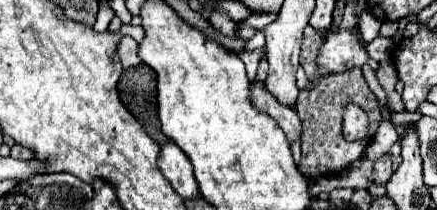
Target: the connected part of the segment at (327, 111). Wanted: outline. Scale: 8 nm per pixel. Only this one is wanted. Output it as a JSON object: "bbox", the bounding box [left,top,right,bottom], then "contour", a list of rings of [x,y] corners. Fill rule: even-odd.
{"bbox":[295,26,381,178],"contour":[[[307,26],[305,32],[303,32],[299,62],[305,70],[305,74],[309,76],[309,80],[313,82],[313,88],[307,90],[307,92],[299,92],[299,100],[297,100],[297,106],[295,106],[297,116],[301,118],[299,170],[307,178],[319,178],[319,176],[325,176],[325,174],[339,172],[339,170],[347,168],[349,164],[353,164],[355,160],[361,158],[361,154],[365,150],[365,142],[347,142],[341,136],[341,112],[345,110],[345,102],[355,102],[361,108],[365,108],[365,112],[369,114],[369,122],[371,122],[371,126],[369,126],[371,134],[377,132],[377,128],[381,124],[381,106],[379,106],[377,98],[371,94],[361,70],[349,70],[349,72],[339,72],[339,74],[333,74],[333,76],[315,78],[313,60],[317,58],[317,50],[321,48],[321,42],[325,42],[325,36],[317,34],[317,30]]]}

